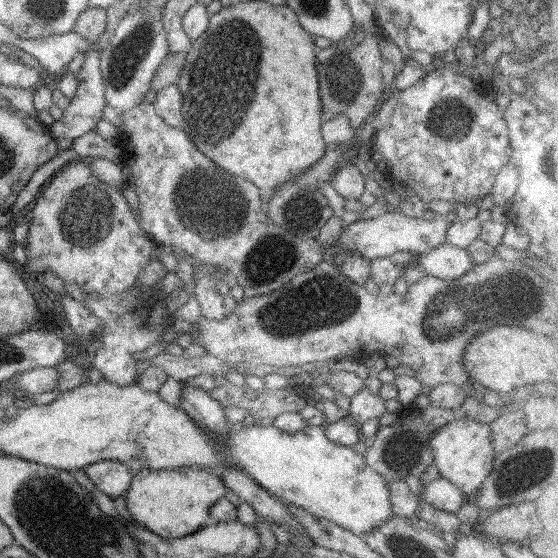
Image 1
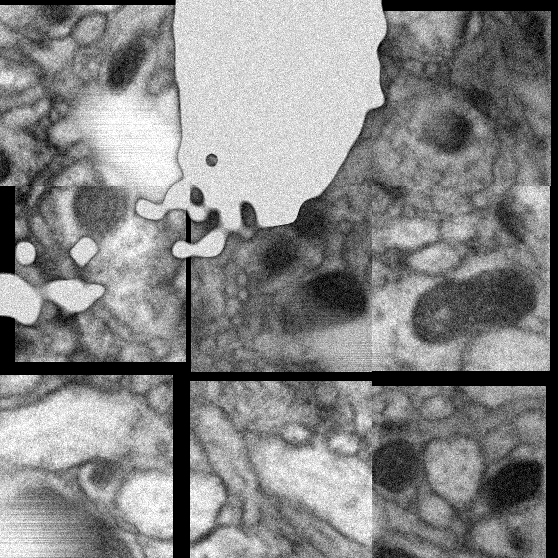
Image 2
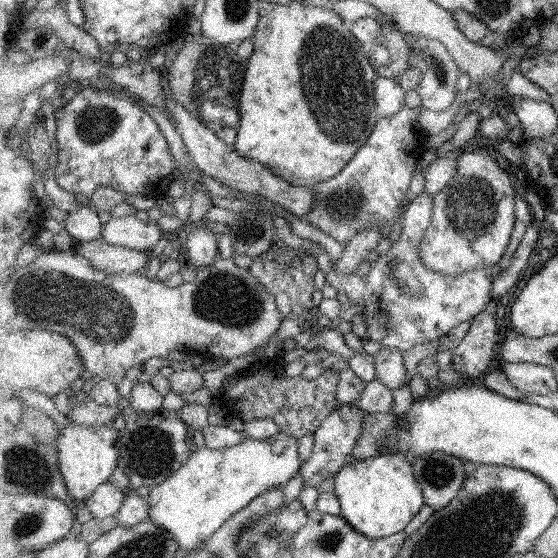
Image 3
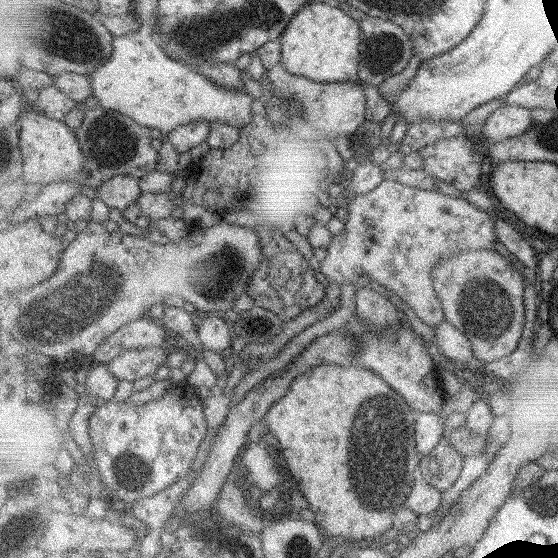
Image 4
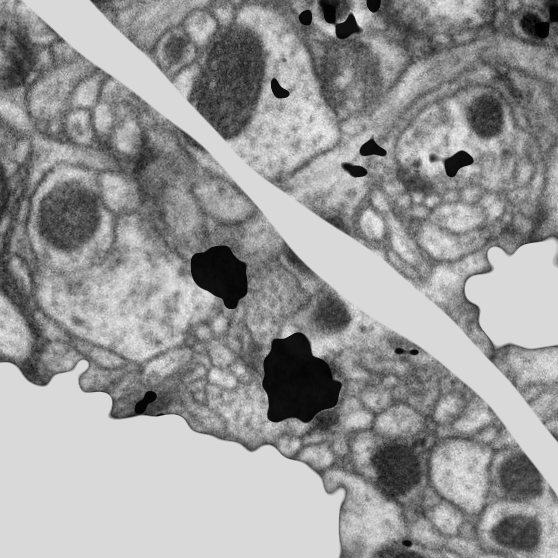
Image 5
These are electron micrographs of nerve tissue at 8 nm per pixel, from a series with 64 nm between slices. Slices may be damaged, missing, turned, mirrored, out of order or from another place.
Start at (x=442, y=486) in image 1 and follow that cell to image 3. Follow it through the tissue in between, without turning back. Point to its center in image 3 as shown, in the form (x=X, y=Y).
(x=104, y=502)

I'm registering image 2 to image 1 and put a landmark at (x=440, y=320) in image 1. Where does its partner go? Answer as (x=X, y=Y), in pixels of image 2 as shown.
(x=431, y=319)

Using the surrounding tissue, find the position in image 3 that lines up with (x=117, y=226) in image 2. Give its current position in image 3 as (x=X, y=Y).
(x=454, y=237)

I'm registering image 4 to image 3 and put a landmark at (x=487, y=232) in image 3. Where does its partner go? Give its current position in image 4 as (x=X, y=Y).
(x=493, y=275)

